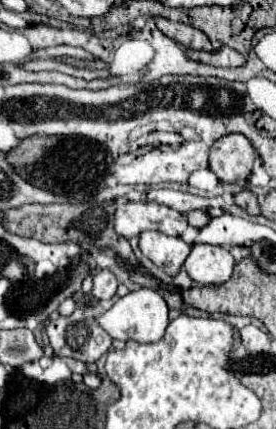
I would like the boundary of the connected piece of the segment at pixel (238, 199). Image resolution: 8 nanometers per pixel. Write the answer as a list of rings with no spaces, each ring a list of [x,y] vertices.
[[[241,191],[235,195],[235,203],[239,207],[243,207],[249,215],[259,215],[259,203],[257,203],[257,195],[253,191]]]

